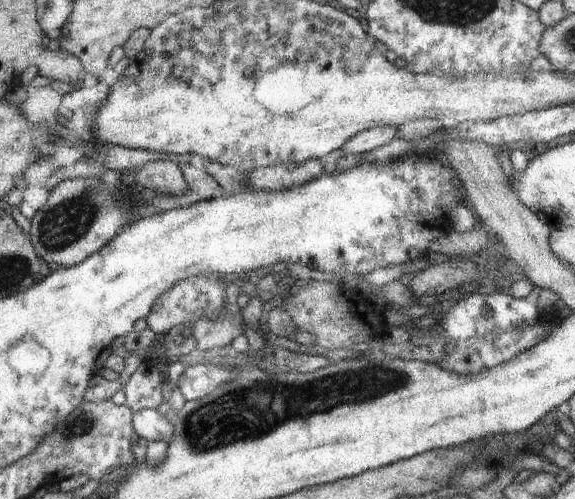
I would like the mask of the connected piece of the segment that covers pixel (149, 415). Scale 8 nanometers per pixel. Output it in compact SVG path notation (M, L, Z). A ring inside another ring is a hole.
M144 409L134 413L132 426L135 433L148 442L166 442L170 444L174 436L173 421L166 420L166 415L154 409Z

